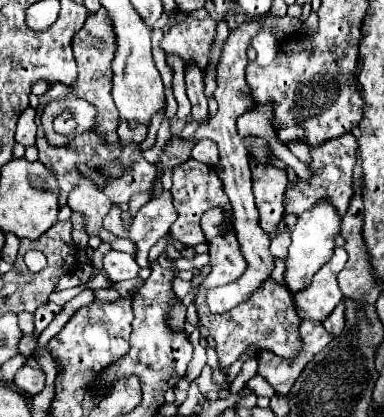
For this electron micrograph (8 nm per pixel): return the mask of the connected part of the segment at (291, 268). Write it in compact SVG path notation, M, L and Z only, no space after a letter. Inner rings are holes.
M319 200L313 208L309 208L307 212L303 212L297 220L297 224L293 226L291 232L291 246L289 246L289 256L287 256L287 272L285 272L285 280L287 280L287 288L293 290L301 290L307 282L311 282L311 278L321 270L321 266L331 258L333 248L335 248L335 238L341 232L341 216L337 212L337 208L329 202L329 200Z

